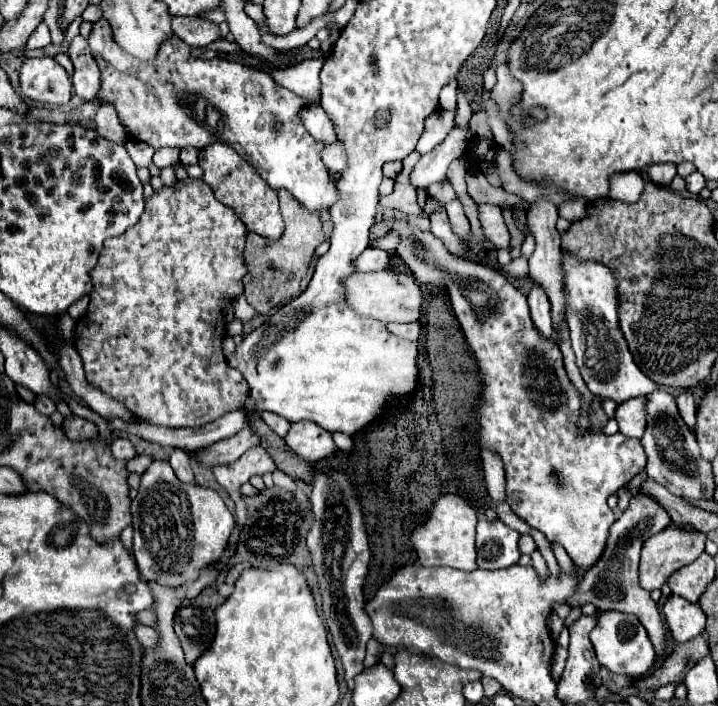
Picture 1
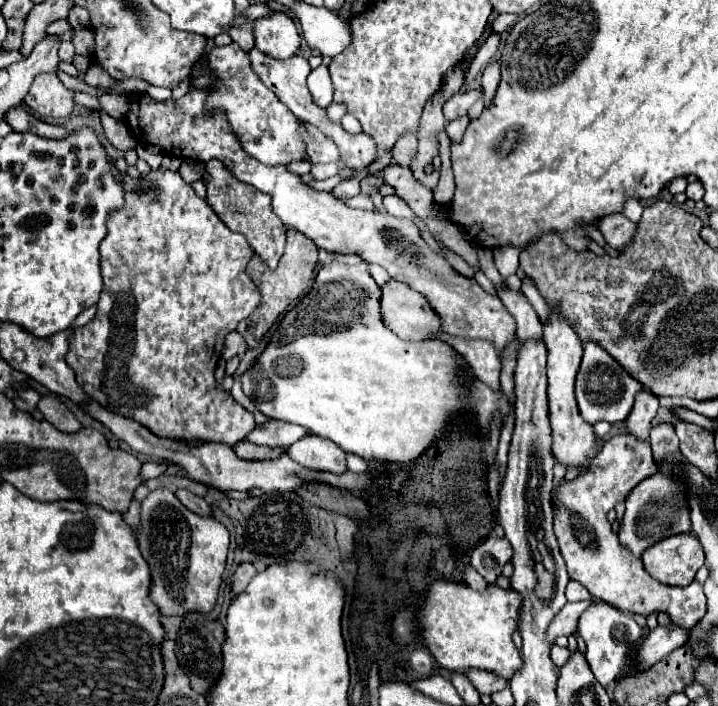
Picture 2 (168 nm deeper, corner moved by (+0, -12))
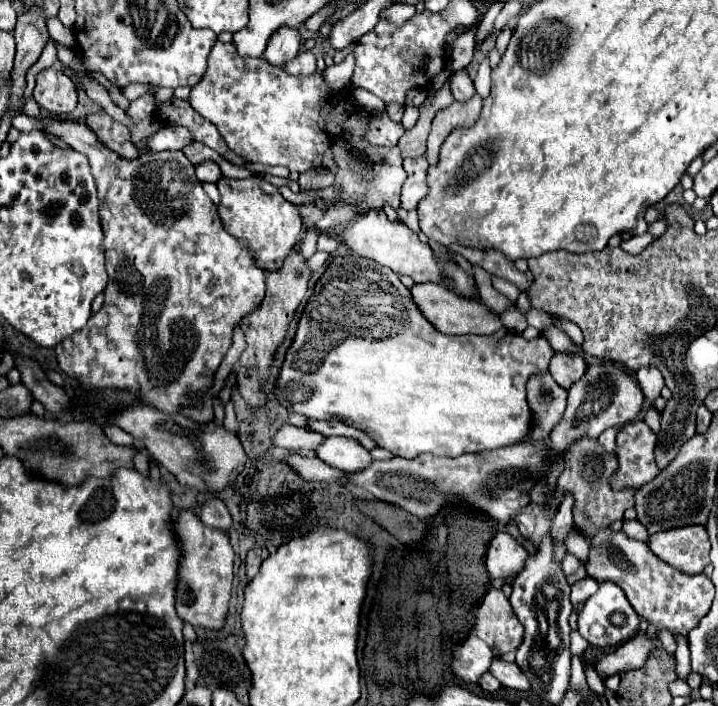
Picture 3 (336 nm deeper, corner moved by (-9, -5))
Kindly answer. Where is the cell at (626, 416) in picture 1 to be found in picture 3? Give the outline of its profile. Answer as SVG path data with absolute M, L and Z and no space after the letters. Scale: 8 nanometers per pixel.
M653 367L639 369L639 371L637 371L637 379L639 379L639 385L641 385L647 401L657 399L659 393L661 393L661 389L665 387L663 375L659 373L659 369L653 369Z

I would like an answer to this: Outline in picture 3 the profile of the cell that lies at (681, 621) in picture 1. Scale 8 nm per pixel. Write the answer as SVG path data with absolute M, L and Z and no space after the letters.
M639 633L637 637L621 645L617 651L601 657L593 667L601 679L607 679L615 673L639 669L641 665L645 665L645 659L653 649L655 649L655 641L649 639L645 633Z

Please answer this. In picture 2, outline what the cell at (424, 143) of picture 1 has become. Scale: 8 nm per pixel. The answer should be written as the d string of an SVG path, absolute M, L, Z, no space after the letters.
M479 90L467 91L466 94L456 94L452 96L446 104L444 104L444 118L450 122L450 120L456 120L460 116L466 116L466 110L474 104L480 98Z

